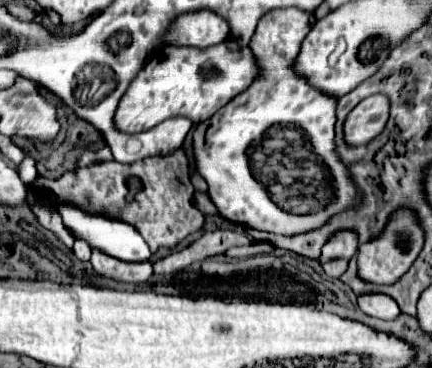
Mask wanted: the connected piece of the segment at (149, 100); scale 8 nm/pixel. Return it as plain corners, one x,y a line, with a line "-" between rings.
229,43
213,45
203,51
193,47
163,47
145,63
127,87
113,123
121,133
131,135
147,131
177,115
189,117
193,123
201,123
241,93
241,89
247,89
255,75
257,65
249,47
235,47
233,51

